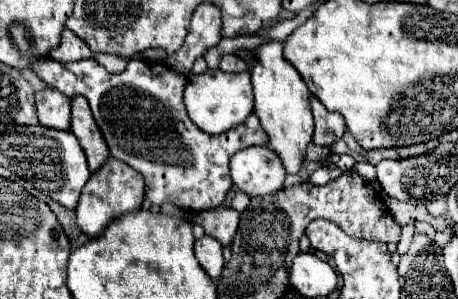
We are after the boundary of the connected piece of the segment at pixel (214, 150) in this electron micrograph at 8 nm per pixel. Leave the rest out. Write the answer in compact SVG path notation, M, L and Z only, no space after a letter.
M45 58L33 72L67 98L85 96L89 100L111 156L143 174L145 198L153 206L169 202L191 212L221 206L233 186L229 174L231 156L253 144L269 144L269 136L255 112L243 124L217 136L193 126L181 102L187 78L173 74L163 62L129 60L121 74L109 74L97 60L61 64Z

